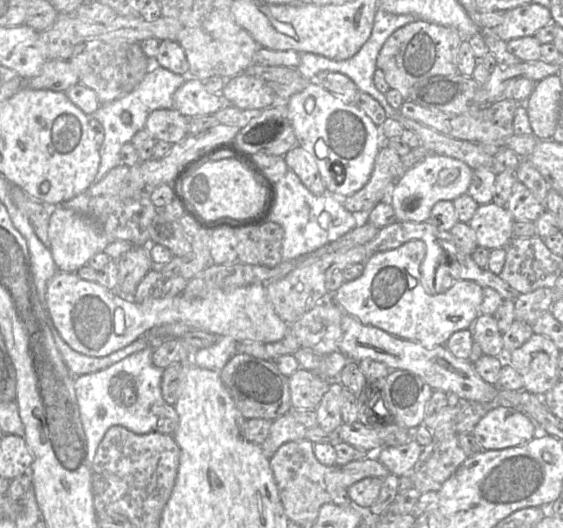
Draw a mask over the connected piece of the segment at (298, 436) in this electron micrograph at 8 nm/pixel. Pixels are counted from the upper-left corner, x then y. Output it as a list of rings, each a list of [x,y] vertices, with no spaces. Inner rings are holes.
[[[291,414],[273,420],[266,440],[261,444],[264,455],[271,459],[280,446],[290,441],[305,439],[307,428]]]

